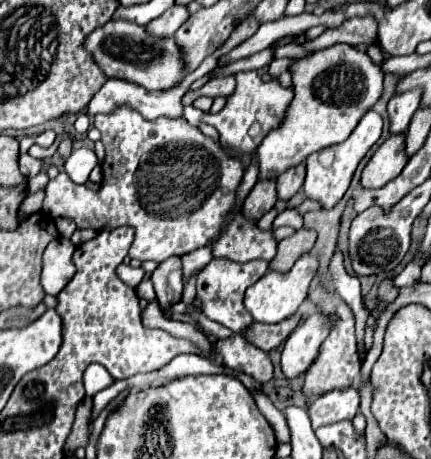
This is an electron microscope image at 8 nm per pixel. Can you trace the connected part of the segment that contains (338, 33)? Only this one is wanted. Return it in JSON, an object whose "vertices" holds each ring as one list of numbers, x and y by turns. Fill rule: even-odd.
{"vertices":[[370,16,350,18,340,28,326,30,322,36,318,36,310,42,304,42,302,46,306,52,314,52,314,50,324,50,338,42,346,42,352,46,364,46,364,44,376,42,376,20]]}

